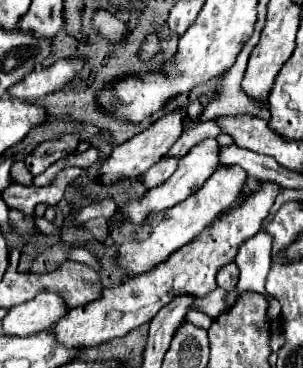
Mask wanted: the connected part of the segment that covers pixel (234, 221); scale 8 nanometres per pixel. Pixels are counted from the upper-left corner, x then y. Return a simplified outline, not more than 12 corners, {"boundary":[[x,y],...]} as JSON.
{"boundary":[[262,183],[192,243],[104,289],[52,327],[100,345],[178,295],[206,297],[260,231],[280,187]]}

